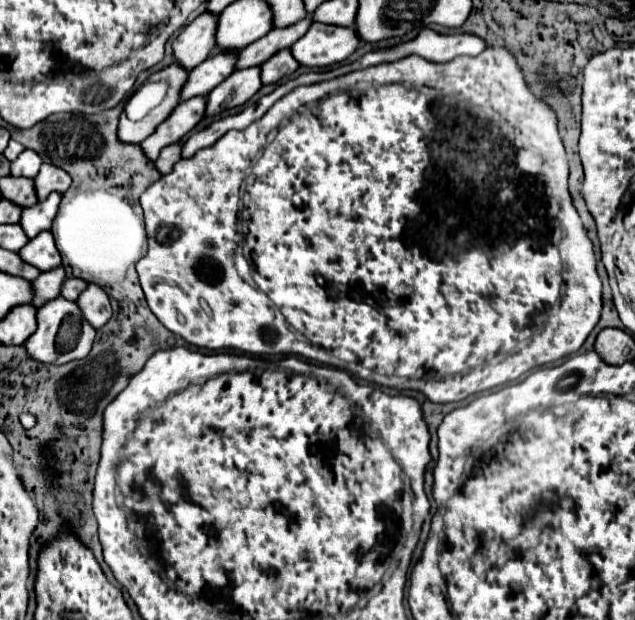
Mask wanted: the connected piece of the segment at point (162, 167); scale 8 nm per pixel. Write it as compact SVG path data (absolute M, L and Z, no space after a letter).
M171 144L165 150L161 150L159 158L155 160L155 168L159 174L169 174L171 168L175 166L175 162L181 158L181 146L179 144Z

